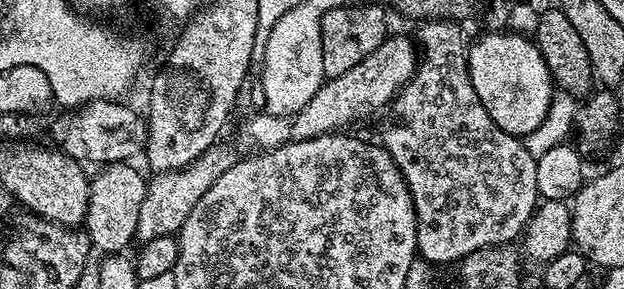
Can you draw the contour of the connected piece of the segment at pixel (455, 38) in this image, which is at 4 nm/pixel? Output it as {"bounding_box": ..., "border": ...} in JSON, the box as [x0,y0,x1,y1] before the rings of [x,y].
{"bounding_box":[379,20,539,265],"border":[[[427,20],[416,25],[416,43],[419,45],[419,59],[417,69],[413,72],[413,77],[405,84],[405,87],[393,97],[391,109],[397,115],[397,124],[393,124],[385,133],[379,137],[380,143],[386,152],[395,162],[395,166],[403,174],[403,178],[409,187],[409,193],[413,199],[413,210],[417,215],[417,251],[422,261],[430,265],[449,264],[460,262],[467,254],[471,254],[480,248],[494,248],[500,244],[513,244],[514,241],[524,233],[533,213],[536,212],[539,203],[537,195],[537,183],[535,182],[535,170],[537,169],[537,157],[532,156],[518,137],[509,136],[483,110],[483,102],[479,102],[479,94],[475,94],[475,86],[471,86],[469,77],[469,44],[465,36],[461,33],[460,23],[453,20]]]}

